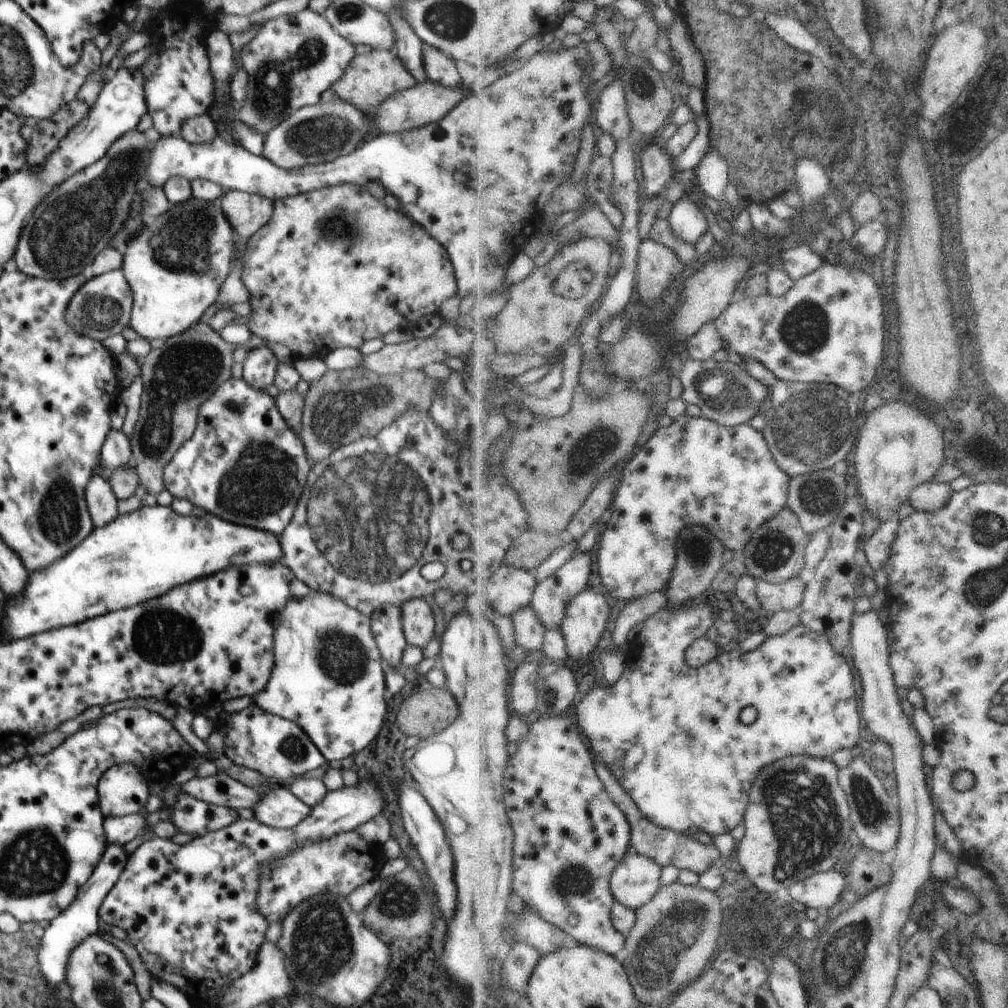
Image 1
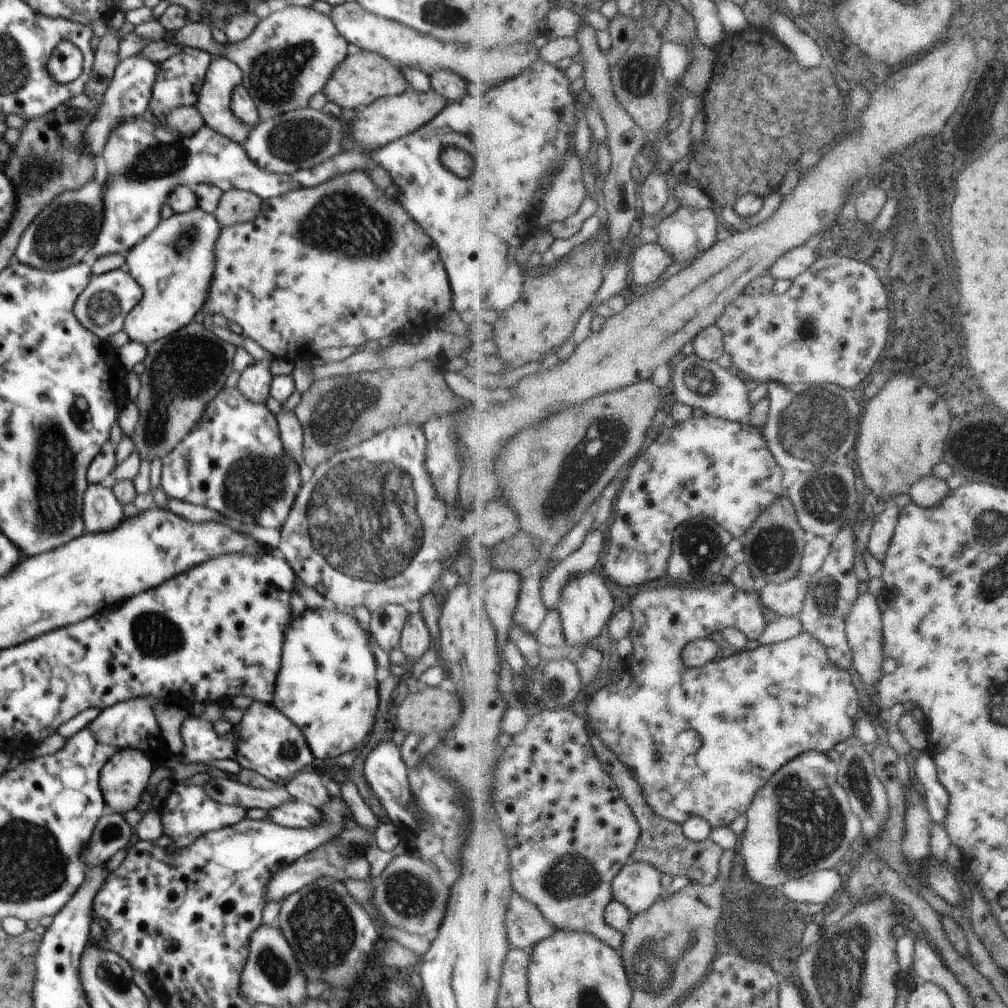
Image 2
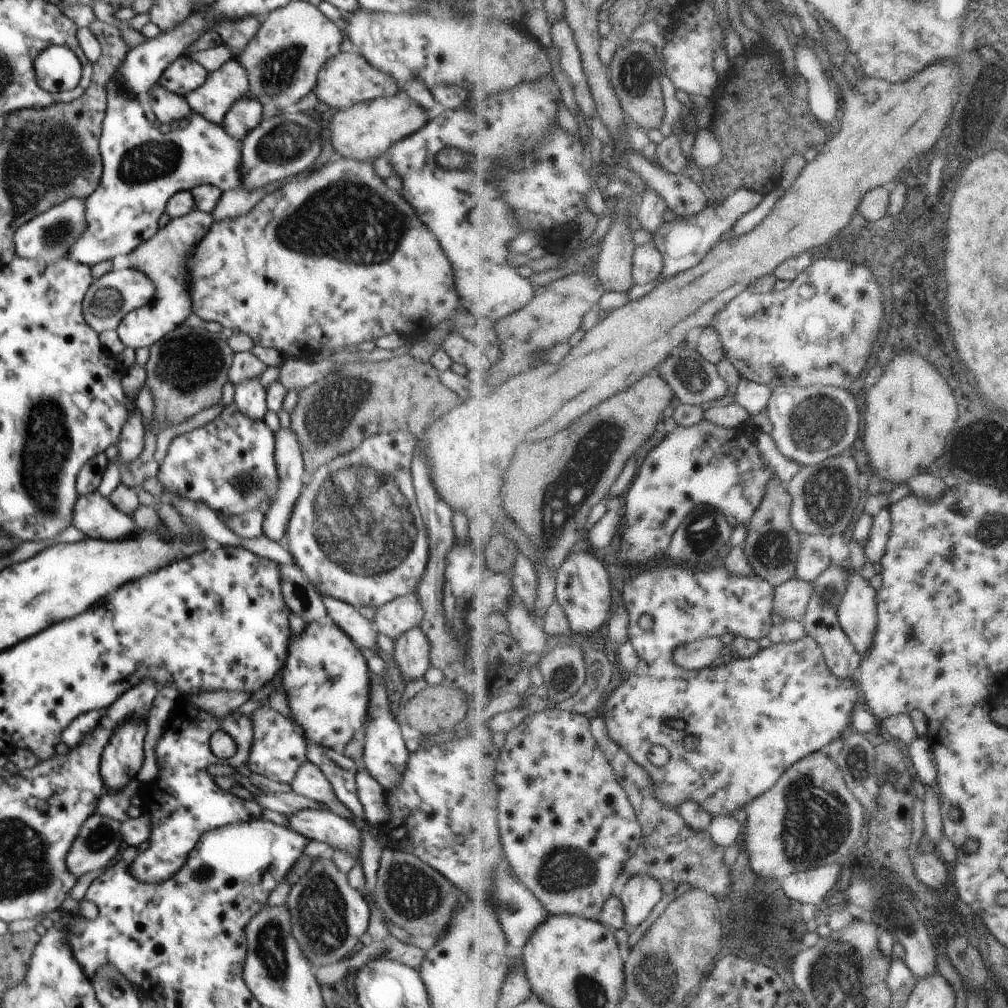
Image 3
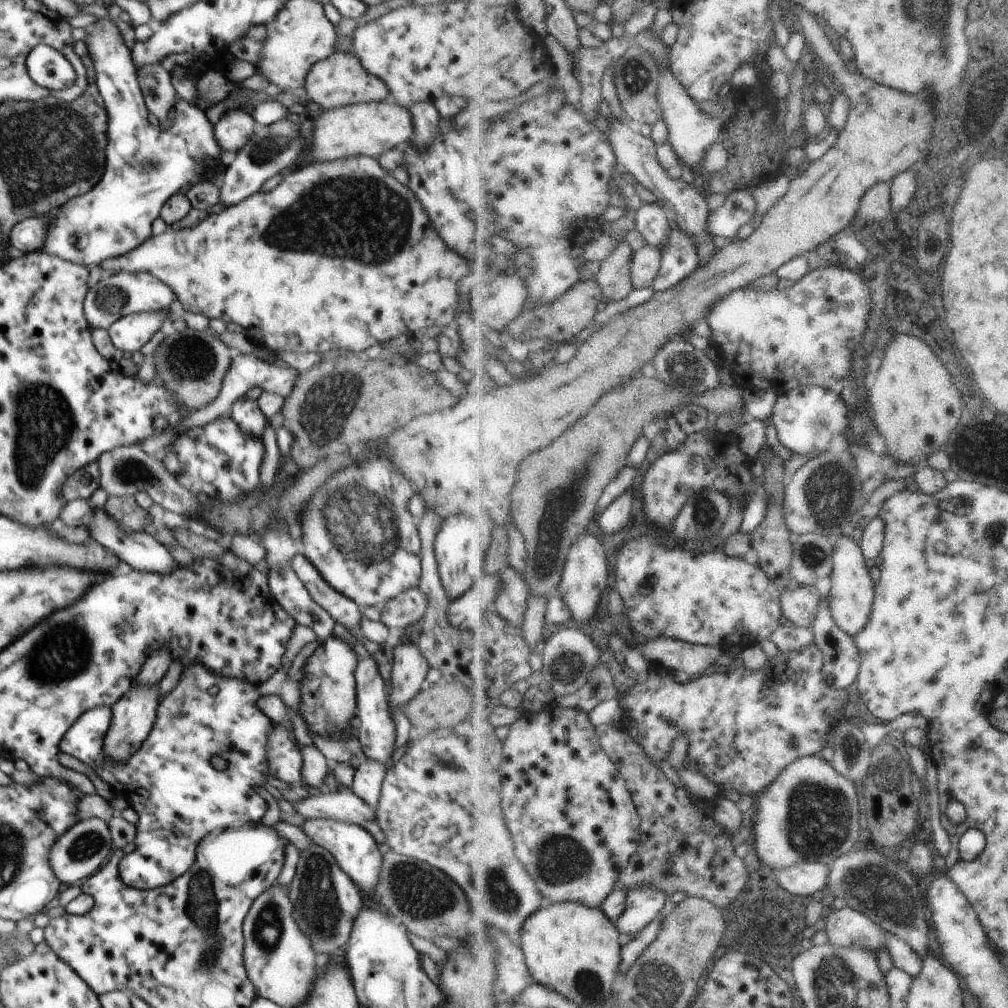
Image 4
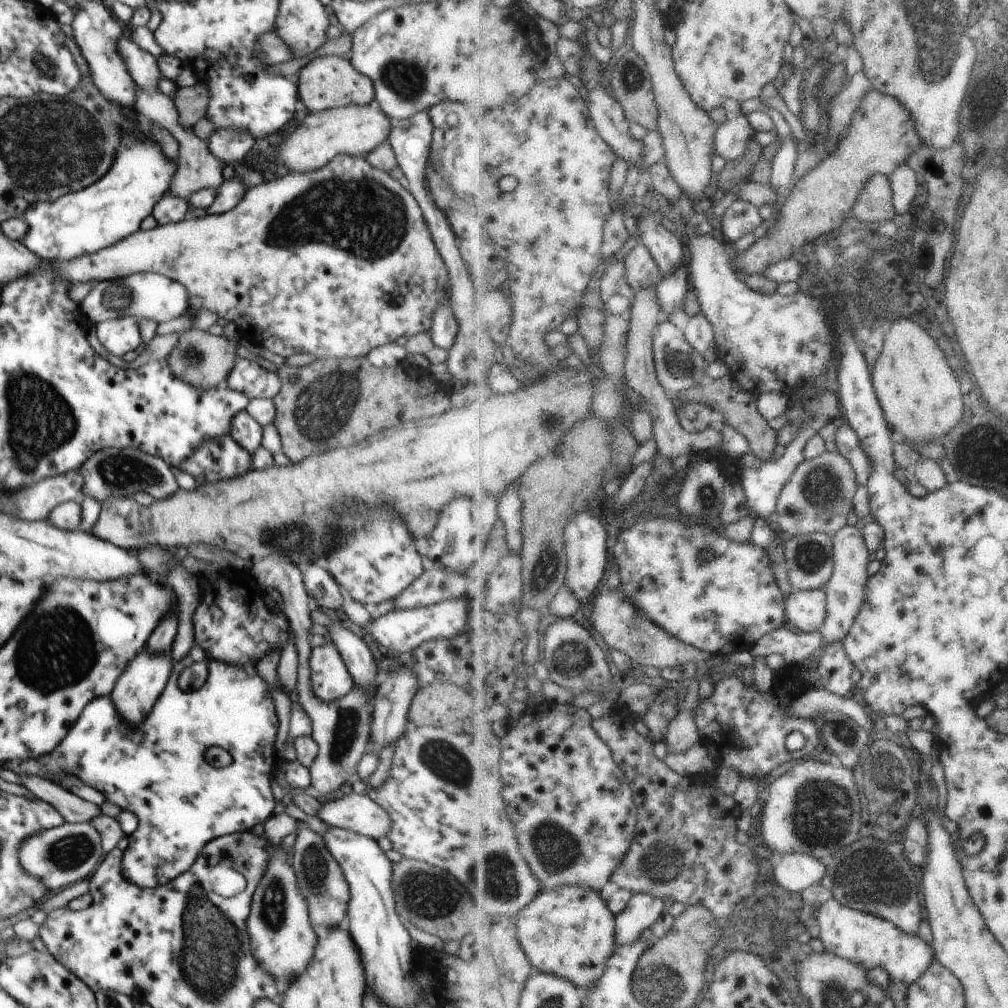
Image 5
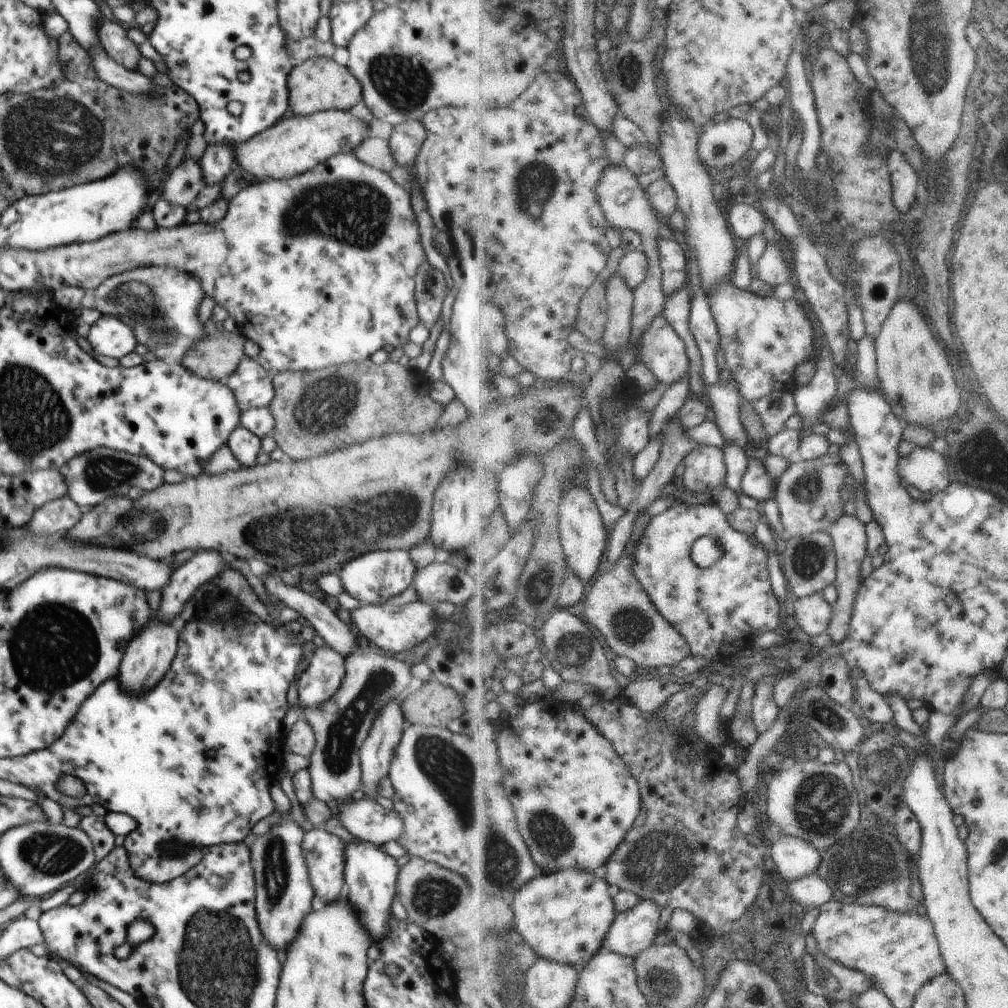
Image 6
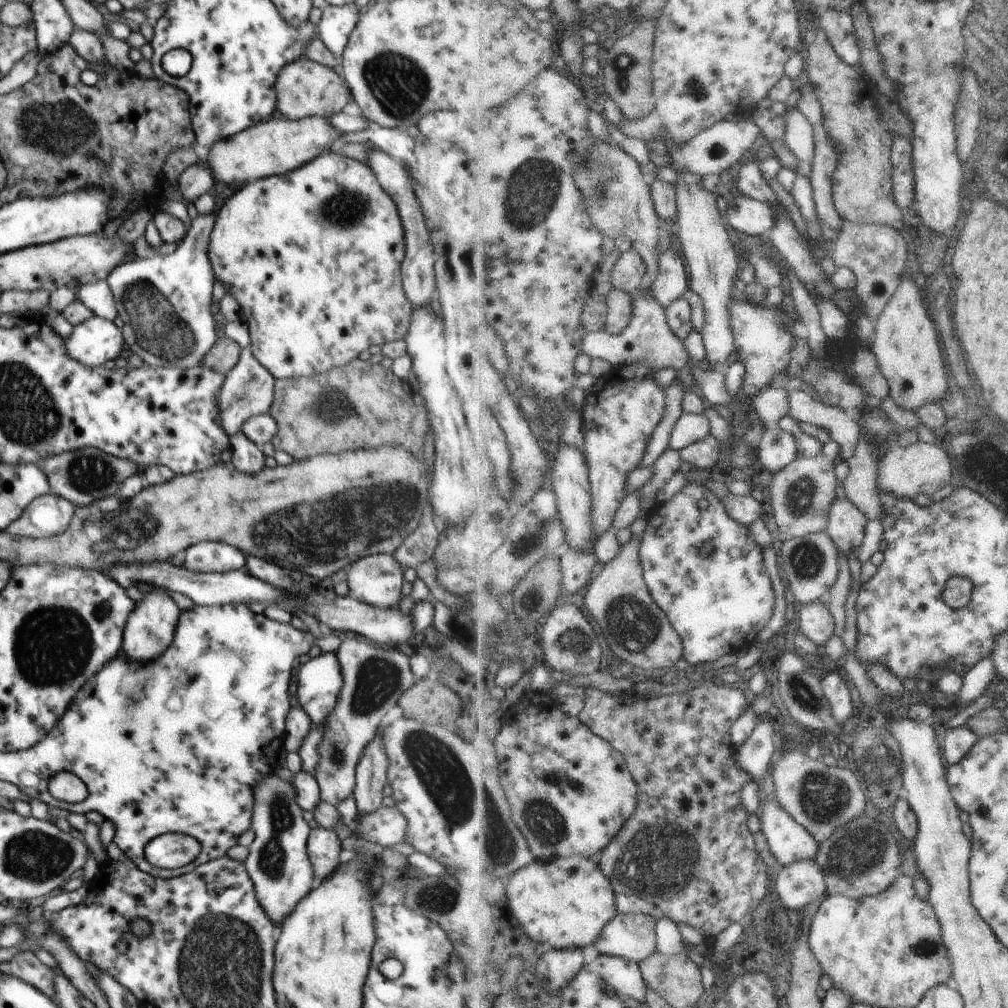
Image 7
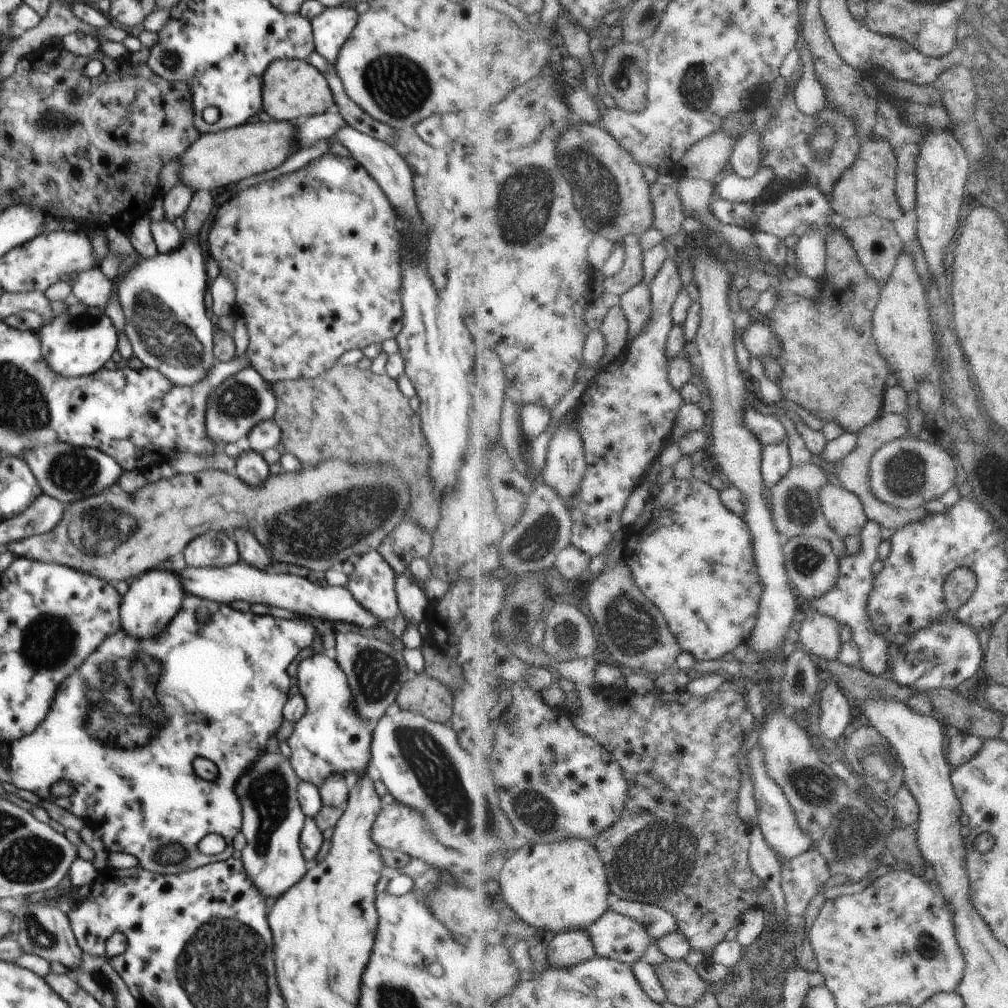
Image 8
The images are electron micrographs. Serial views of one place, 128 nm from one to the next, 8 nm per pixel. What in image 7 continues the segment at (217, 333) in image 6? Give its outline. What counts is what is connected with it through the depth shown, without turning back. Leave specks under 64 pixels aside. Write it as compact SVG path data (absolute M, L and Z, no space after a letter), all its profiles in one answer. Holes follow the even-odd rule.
M226 335L215 340L208 354L201 360L201 367L226 374L238 362L241 346Z

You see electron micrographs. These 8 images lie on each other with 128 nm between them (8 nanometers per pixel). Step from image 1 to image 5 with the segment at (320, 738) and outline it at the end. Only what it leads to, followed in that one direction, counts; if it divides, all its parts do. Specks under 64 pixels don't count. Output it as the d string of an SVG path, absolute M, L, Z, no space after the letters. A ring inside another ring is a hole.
M327 641L323 646L311 648L308 660L308 684L316 698L338 700L354 688L352 675L333 642Z

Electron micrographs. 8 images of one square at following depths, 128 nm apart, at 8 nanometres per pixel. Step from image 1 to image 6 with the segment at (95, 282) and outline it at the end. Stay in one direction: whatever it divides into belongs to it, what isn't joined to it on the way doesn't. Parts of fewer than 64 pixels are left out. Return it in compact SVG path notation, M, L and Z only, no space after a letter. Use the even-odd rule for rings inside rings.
M142 266L126 270L102 282L102 285L94 290L93 308L102 315L126 318L126 322L133 320L135 325L132 332L136 336L137 344L145 345L148 352L151 352L158 360L164 360L166 357L180 360L186 356L188 350L192 350L198 342L202 342L202 338L206 338L206 326L197 316L198 307L205 296L202 282L190 272L182 272L180 268L174 268L174 266Z

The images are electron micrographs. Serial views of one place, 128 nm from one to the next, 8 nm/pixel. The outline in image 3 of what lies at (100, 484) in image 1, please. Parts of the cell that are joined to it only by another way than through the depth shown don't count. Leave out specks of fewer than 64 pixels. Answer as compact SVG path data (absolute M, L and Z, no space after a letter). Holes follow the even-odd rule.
M100 491L79 495L72 525L90 538L109 541L122 540L138 532L130 516L118 510Z

